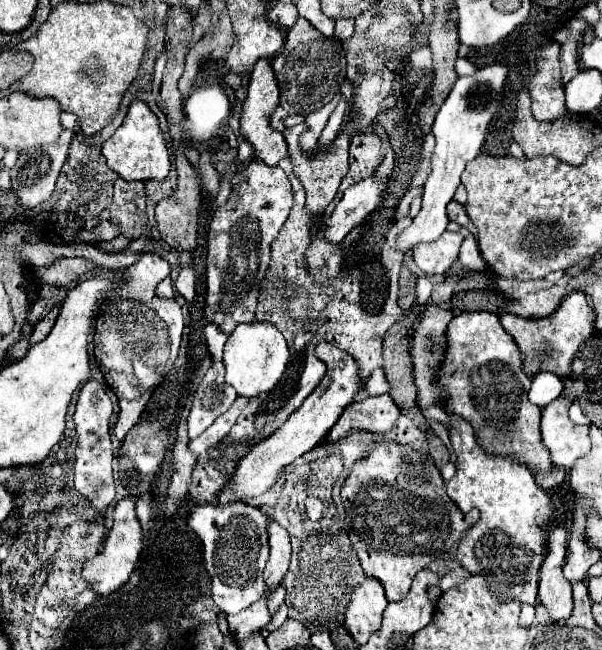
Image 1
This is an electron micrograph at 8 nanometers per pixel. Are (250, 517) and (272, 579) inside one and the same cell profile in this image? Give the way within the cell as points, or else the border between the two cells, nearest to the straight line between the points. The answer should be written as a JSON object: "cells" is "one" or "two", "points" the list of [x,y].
{"cells":"two","points":[[268,588],[266,588],[266,583],[264,580],[264,570],[269,558],[267,529],[270,518]]}

